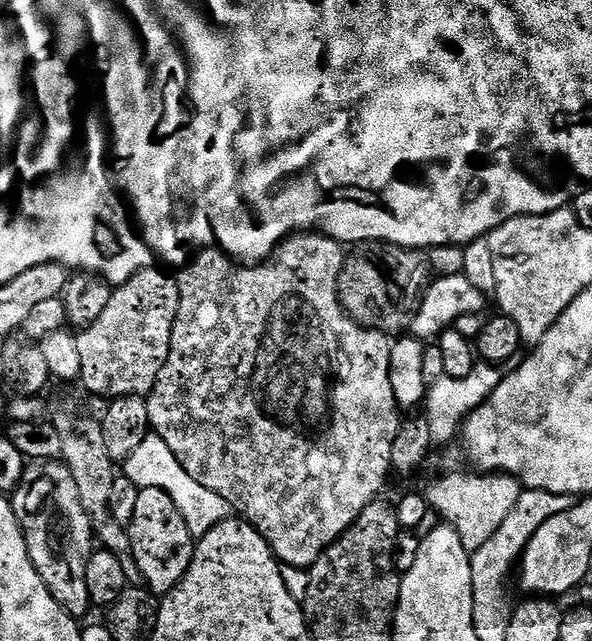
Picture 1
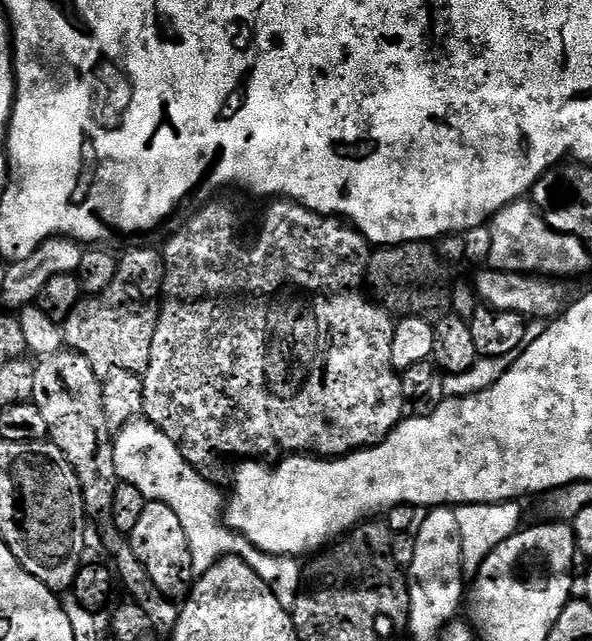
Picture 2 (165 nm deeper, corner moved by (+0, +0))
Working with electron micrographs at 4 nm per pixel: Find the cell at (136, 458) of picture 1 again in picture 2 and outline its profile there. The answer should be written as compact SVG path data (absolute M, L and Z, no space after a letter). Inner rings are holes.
M143 418L131 420L125 428L119 429L115 433L114 466L116 467L117 477L123 483L138 486L138 490L142 490L142 494L149 501L162 502L166 506L170 506L170 510L174 510L174 514L178 514L178 522L182 522L182 530L186 530L188 540L192 543L193 557L200 558L204 548L208 552L213 552L213 557L216 558L229 554L240 556L250 566L250 570L254 570L254 574L258 574L258 578L262 578L262 582L266 582L266 586L270 586L274 598L278 598L278 602L282 602L284 608L291 610L295 606L296 594L300 591L302 583L301 565L296 565L299 563L293 557L272 556L269 552L258 550L249 540L245 540L239 532L225 530L222 527L222 509L226 504L225 497L220 497L219 490L206 477L199 476L196 473L199 471L194 467L191 459L182 455L178 446L174 446L174 442L170 442L170 438L166 438L166 434L162 434L162 430L158 430L149 420Z

